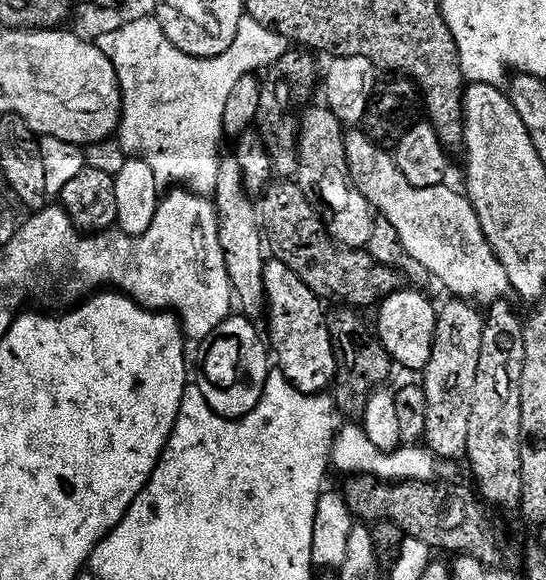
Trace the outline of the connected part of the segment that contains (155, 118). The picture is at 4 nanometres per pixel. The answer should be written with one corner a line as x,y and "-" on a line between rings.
244,17
240,21
236,41
232,41
232,45
228,45
224,53
197,59
178,51
176,45
168,41
157,18
149,18
134,19
115,31
104,32
96,39
96,45
102,50
104,57
112,61
118,87
122,91
122,119
118,123
116,138
127,156
143,159
148,161
148,165
152,165
152,173
156,173
156,181
160,185
185,185
196,195
213,196
220,162
218,146
224,140
224,109
227,108
228,95
245,75
269,69
273,63
280,61
288,50
288,40
280,33
260,25
260,21

